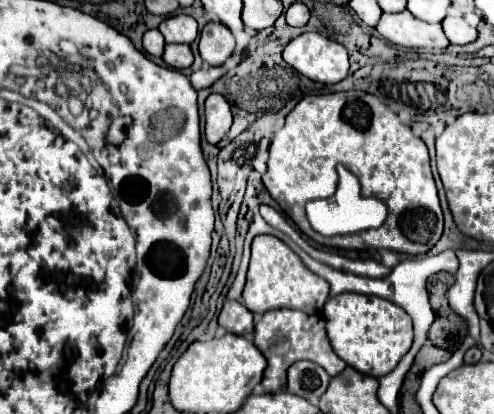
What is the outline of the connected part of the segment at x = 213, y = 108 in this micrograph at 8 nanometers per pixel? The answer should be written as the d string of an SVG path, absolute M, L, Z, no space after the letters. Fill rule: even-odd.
M212 93L206 99L206 131L204 133L208 143L218 145L228 133L230 125L232 125L232 111L228 101L222 95Z

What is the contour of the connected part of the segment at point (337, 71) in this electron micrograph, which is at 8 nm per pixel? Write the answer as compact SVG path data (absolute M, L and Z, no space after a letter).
M302 33L292 39L284 49L284 61L318 83L338 83L348 75L344 45L320 33Z

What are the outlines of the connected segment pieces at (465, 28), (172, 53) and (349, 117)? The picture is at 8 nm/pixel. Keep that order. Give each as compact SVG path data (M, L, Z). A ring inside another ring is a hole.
M446 17L442 21L442 27L444 27L444 33L448 35L450 43L466 45L466 43L474 43L478 39L478 29L458 17Z
M166 45L162 59L172 69L186 69L194 63L194 55L190 51L190 45Z
M340 91L340 93L330 93L330 95L304 97L288 113L284 127L272 139L268 171L264 173L262 181L264 181L266 189L270 191L270 195L274 197L274 201L298 225L298 229L320 245L330 245L330 247L340 247L340 249L390 249L396 253L422 255L422 253L428 253L442 235L444 219L442 219L436 183L434 183L434 177L430 171L428 147L420 137L416 137L412 133L410 127L400 123L398 115L394 111L390 111L378 97L372 97L372 93ZM338 163L342 163L348 171L352 171L360 179L362 195L372 195L386 203L388 219L380 229L362 231L362 233L354 233L354 235L324 237L310 227L306 213L304 213L304 205L306 205L306 201L328 197L328 189L334 189L336 181L338 181L338 175L336 175Z

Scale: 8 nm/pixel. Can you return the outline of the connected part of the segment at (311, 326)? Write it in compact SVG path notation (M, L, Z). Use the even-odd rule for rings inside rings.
M296 309L266 311L256 321L254 345L260 349L260 353L268 361L268 367L266 367L264 379L262 379L262 385L266 387L268 393L276 393L286 385L286 369L300 359L308 359L308 361L322 365L332 377L338 375L346 367L346 363L332 351L328 335L326 335L326 321L318 313L306 315Z

